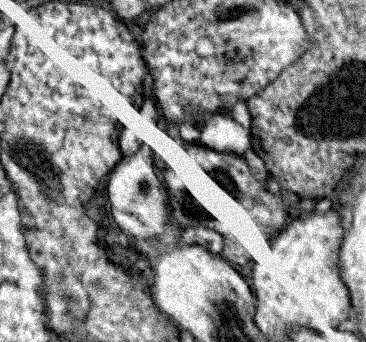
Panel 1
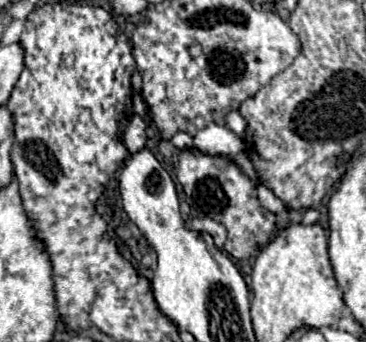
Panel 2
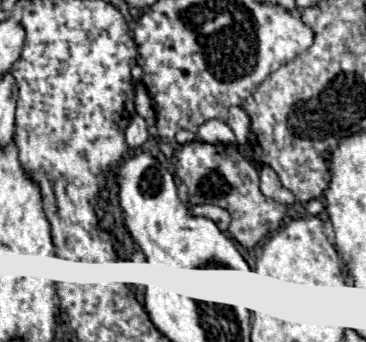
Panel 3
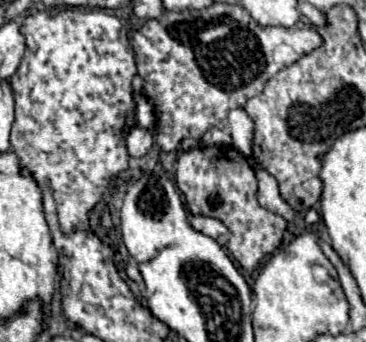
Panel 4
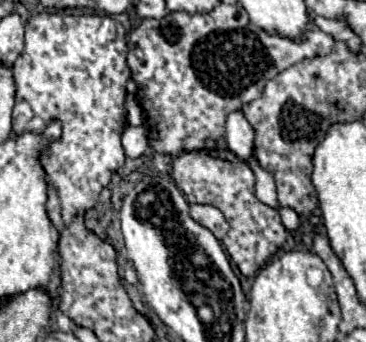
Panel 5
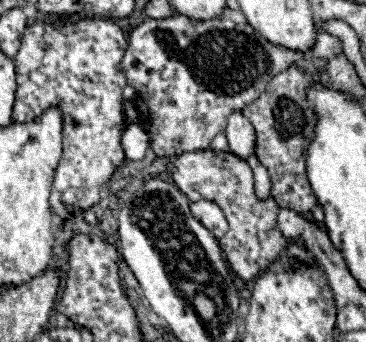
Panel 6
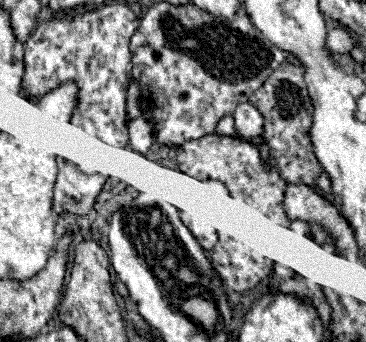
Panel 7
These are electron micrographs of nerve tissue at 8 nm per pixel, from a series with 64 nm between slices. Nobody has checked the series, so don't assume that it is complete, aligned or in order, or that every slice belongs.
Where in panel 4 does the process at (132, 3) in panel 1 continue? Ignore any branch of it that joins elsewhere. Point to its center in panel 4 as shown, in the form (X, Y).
(148, 6)

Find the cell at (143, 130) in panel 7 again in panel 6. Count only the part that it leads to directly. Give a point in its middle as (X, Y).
(136, 140)

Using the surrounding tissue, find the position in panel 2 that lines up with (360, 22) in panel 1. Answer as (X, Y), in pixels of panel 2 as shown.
(345, 33)

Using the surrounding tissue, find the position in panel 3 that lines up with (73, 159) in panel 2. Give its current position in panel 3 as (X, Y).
(72, 142)

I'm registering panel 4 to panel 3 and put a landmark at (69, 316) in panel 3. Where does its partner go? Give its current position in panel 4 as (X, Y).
(72, 306)

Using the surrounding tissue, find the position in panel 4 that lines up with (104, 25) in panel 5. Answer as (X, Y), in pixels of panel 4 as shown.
(105, 25)

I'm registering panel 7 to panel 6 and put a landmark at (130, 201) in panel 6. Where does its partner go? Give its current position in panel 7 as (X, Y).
(121, 207)

